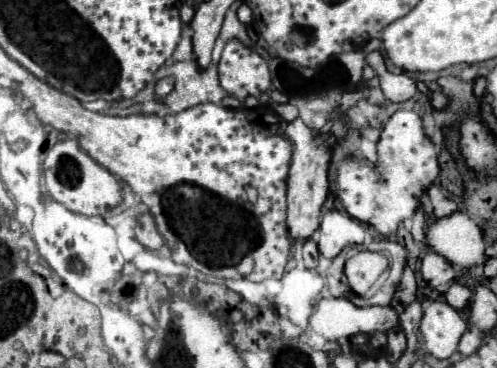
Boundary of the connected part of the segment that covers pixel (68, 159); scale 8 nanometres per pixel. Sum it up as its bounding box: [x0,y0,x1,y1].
[44,137,122,215]

